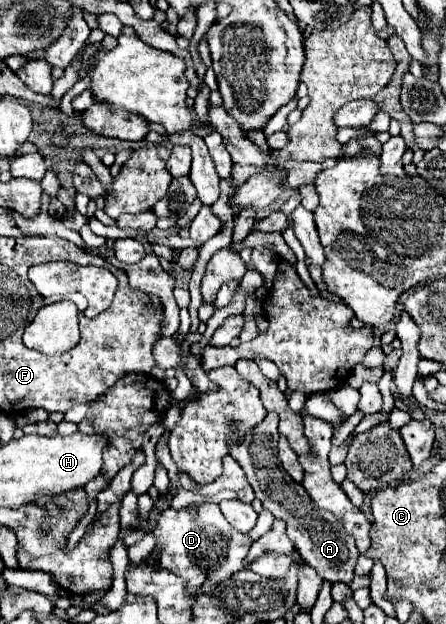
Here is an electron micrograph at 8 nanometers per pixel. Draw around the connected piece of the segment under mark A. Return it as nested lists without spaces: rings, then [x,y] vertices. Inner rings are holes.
[[[267,413],[261,425],[257,425],[251,433],[247,433],[241,445],[231,445],[231,457],[239,461],[245,469],[245,475],[255,491],[255,497],[263,501],[263,507],[273,513],[275,519],[283,519],[287,523],[287,533],[295,543],[295,549],[301,557],[329,583],[351,583],[355,573],[353,567],[357,563],[359,551],[353,545],[353,539],[341,529],[339,521],[329,511],[317,509],[305,489],[295,483],[289,473],[281,467],[281,459],[277,455],[277,441],[279,441],[279,417],[277,413]]]

